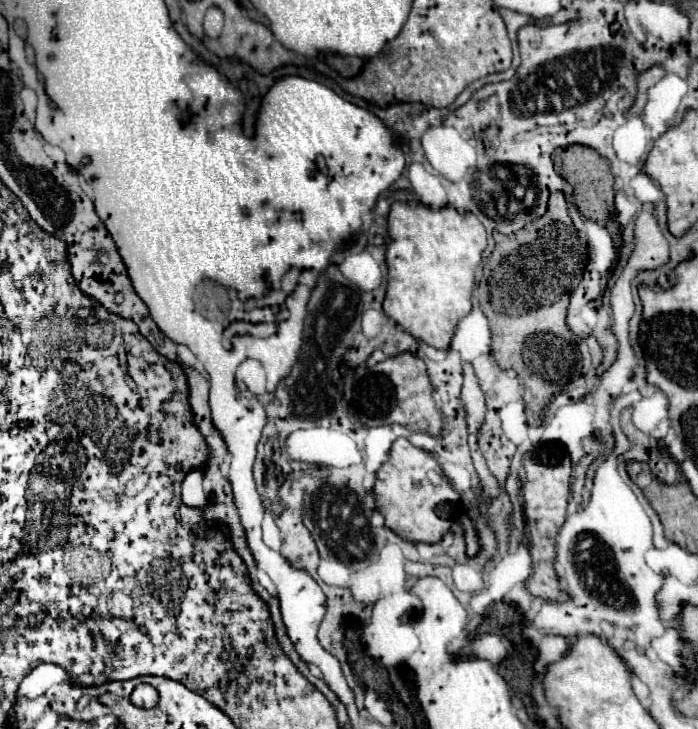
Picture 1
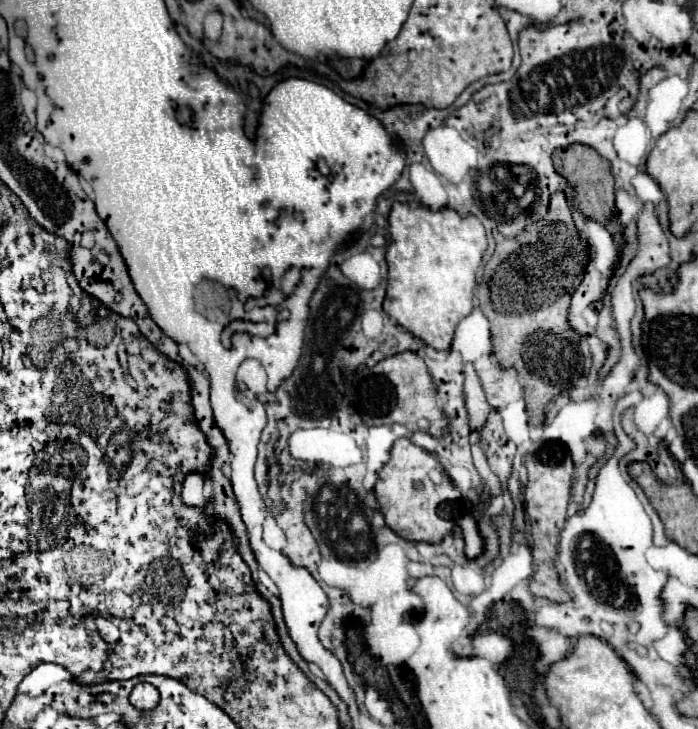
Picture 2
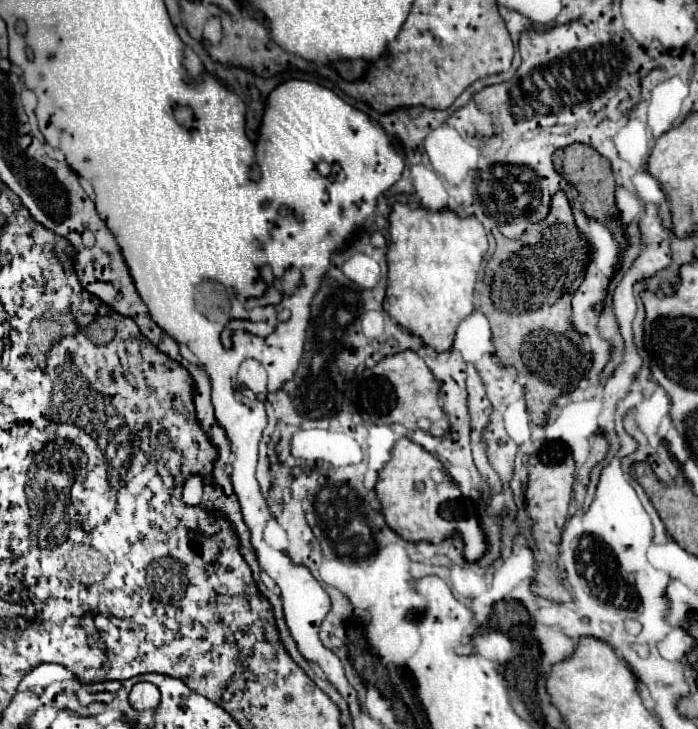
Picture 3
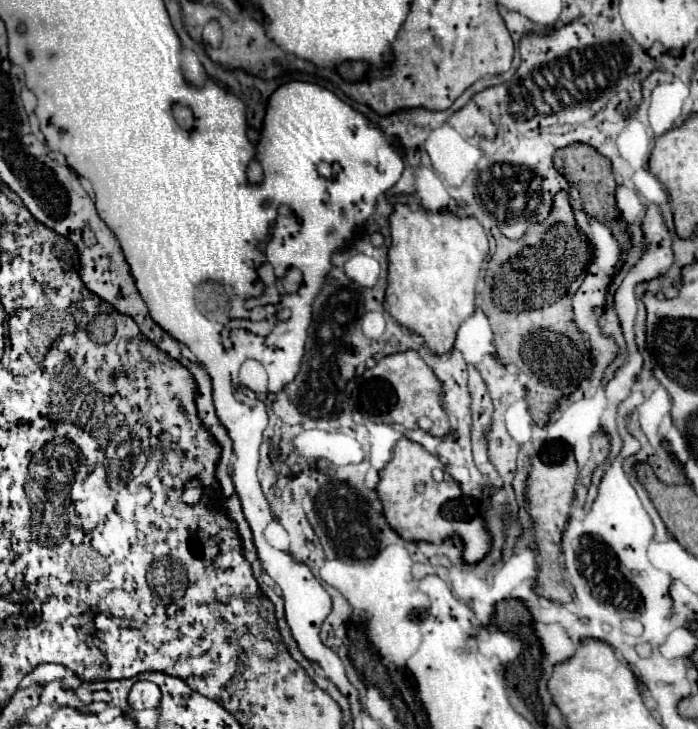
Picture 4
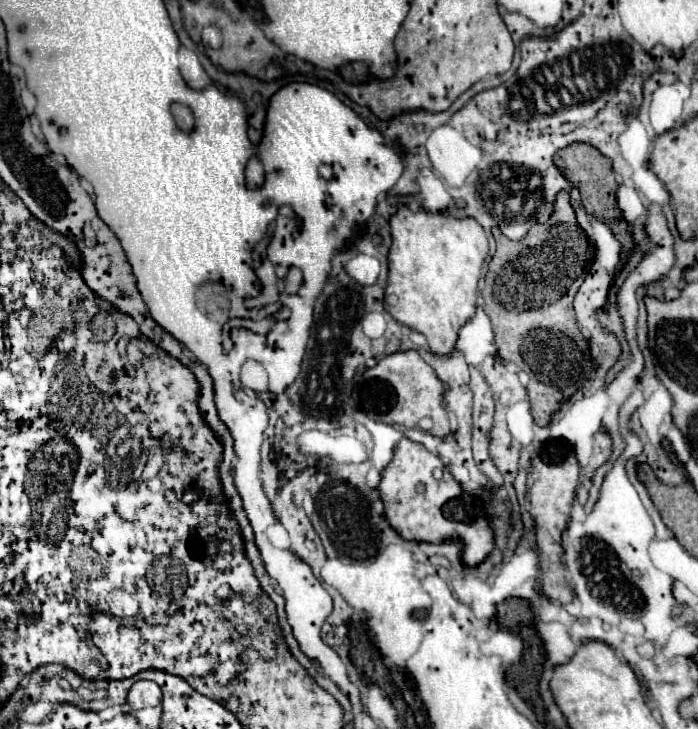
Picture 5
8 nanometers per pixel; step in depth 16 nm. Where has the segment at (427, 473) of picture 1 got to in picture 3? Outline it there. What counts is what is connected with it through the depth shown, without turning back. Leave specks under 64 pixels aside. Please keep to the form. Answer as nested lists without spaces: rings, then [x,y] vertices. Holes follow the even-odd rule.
[[[400,438],[394,444],[392,458],[378,472],[378,484],[374,490],[382,504],[386,524],[404,540],[442,542],[442,538],[460,530],[466,544],[464,546],[466,560],[478,560],[486,552],[486,538],[480,530],[478,518],[472,516],[472,506],[468,506],[464,498],[460,504],[460,490],[444,472],[442,464],[430,452],[410,442],[408,438]]]

